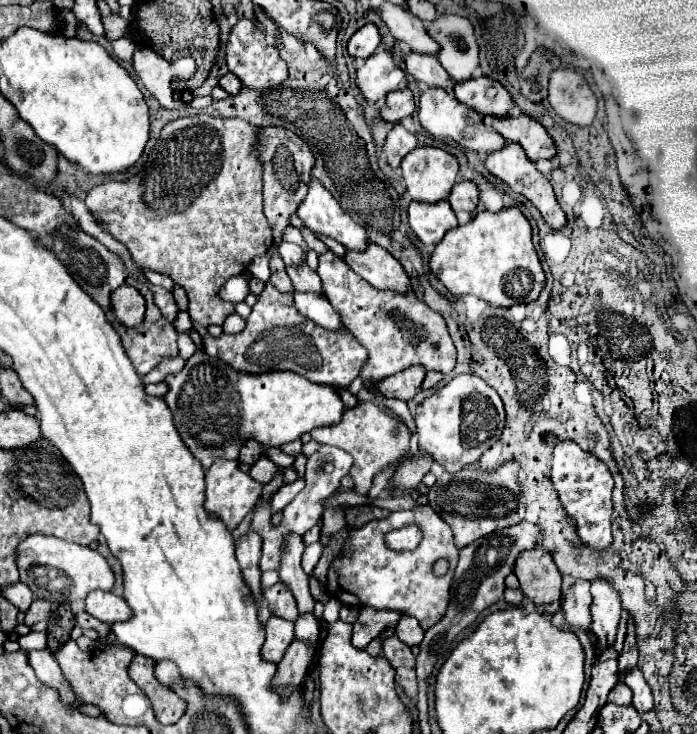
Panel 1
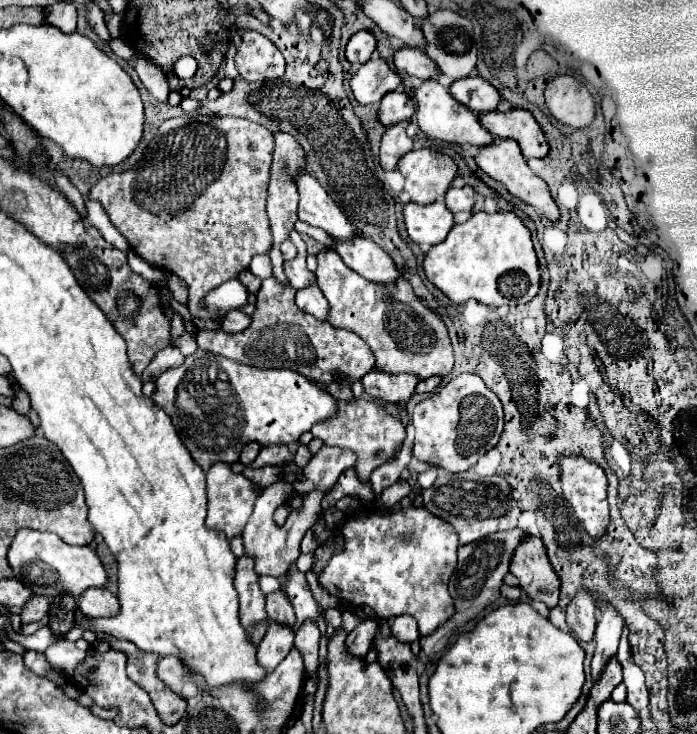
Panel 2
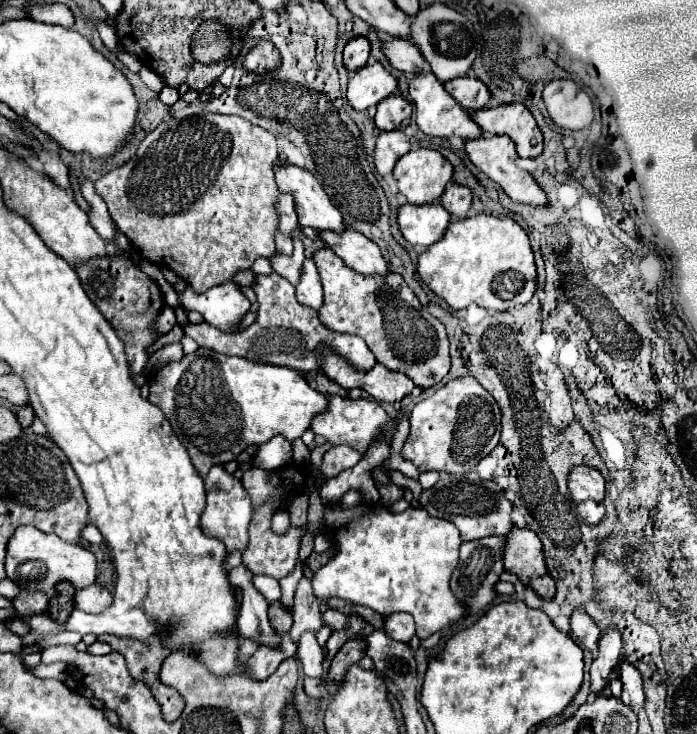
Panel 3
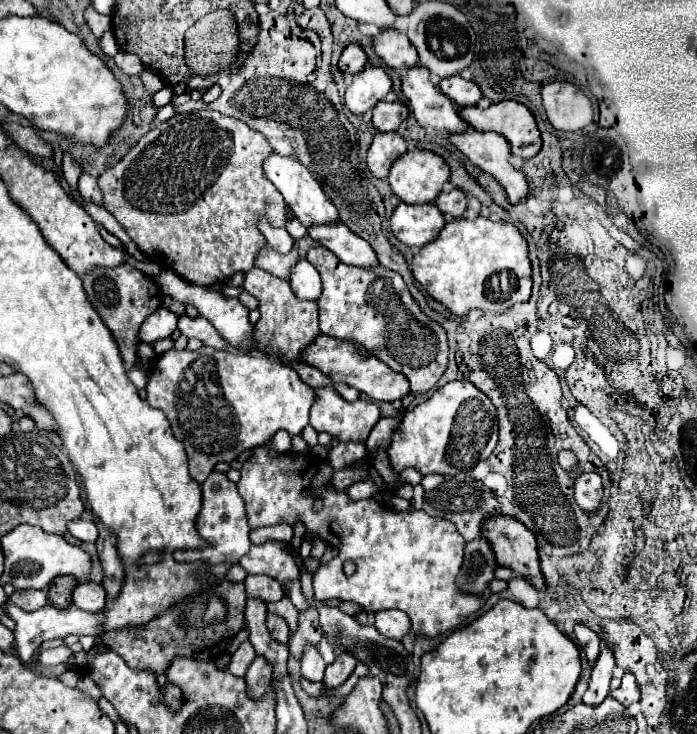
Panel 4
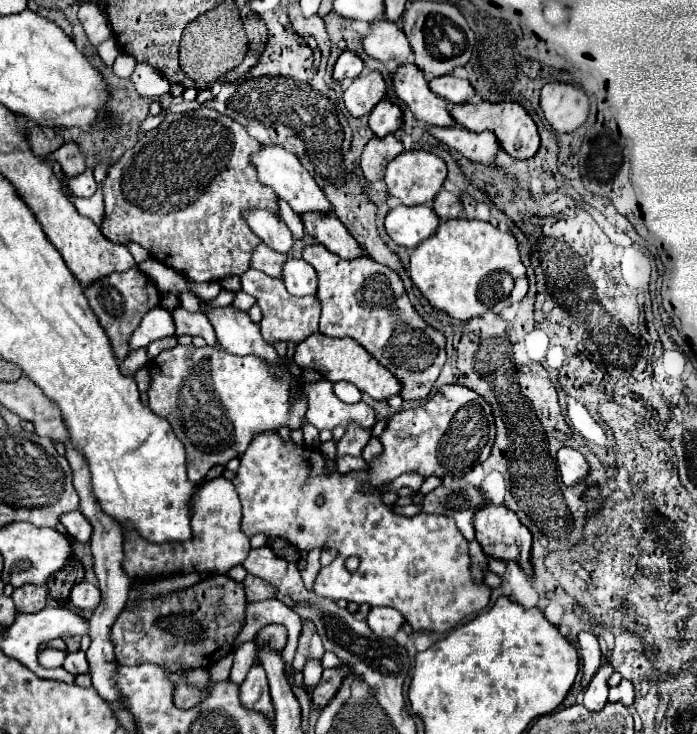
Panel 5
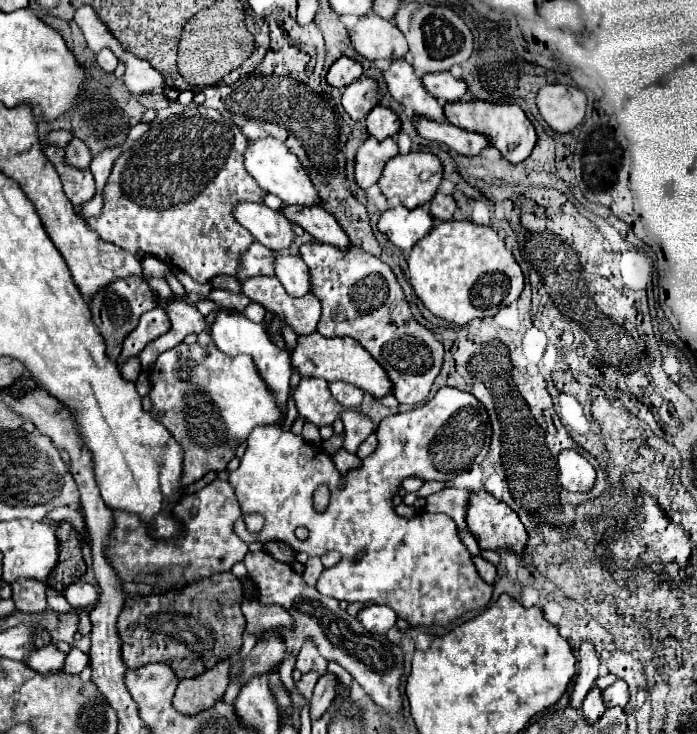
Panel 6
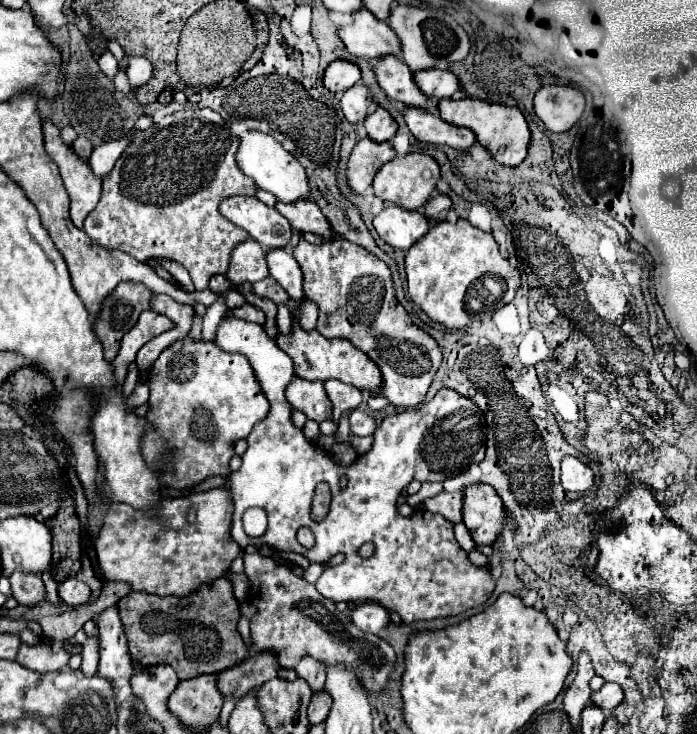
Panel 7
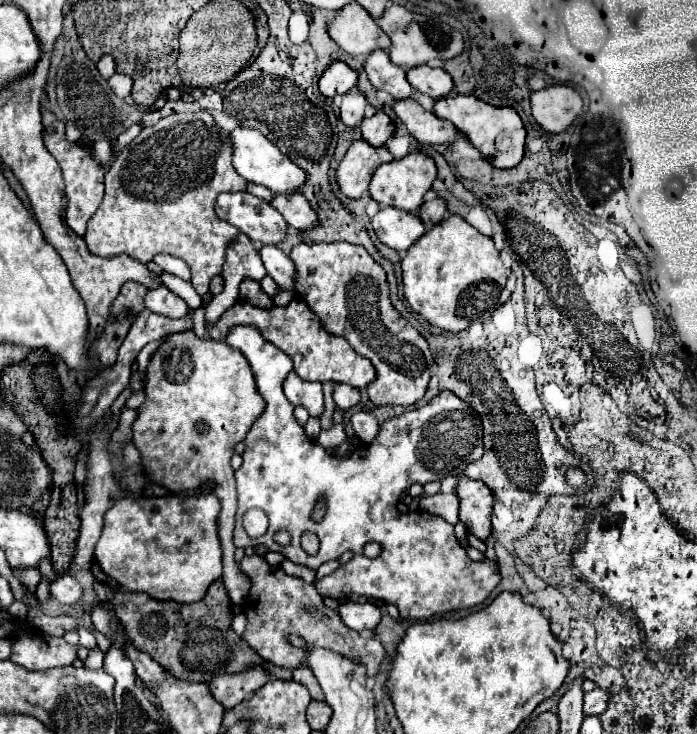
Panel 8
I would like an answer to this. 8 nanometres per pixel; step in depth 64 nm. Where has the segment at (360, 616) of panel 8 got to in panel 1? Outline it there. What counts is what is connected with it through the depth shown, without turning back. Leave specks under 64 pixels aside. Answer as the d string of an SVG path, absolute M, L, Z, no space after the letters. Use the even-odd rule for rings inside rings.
M402 616L402 618L398 620L394 632L396 632L396 636L398 636L404 644L408 644L408 646L420 644L420 640L422 640L422 636L424 636L424 630L420 628L418 620L412 618L412 616Z

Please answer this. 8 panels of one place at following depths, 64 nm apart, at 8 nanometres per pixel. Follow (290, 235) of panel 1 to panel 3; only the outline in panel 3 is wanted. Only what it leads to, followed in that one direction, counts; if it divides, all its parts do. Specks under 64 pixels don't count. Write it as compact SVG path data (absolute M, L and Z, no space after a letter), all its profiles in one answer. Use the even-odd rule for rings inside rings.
M294 236L294 252L290 256L284 256L278 252L274 252L270 256L272 270L276 274L280 274L282 278L286 278L290 284L296 284L296 280L300 278L300 264L302 262L304 262L304 244L298 236Z

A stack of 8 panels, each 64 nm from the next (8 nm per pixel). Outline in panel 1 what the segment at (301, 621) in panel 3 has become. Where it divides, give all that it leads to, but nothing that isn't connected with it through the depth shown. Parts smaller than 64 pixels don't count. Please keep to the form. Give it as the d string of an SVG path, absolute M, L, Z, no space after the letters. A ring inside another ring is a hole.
M288 536L282 564L280 564L280 582L294 594L298 614L314 610L314 598L308 590L308 574L300 568L300 558L304 552L304 542L300 536Z

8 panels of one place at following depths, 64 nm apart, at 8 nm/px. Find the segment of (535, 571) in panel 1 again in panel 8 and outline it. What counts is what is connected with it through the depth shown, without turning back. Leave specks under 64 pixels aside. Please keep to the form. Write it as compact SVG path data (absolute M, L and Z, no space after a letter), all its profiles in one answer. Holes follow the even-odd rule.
M468 476L458 478L456 494L460 500L460 522L480 540L486 540L490 536L490 514L492 514L492 502L494 496L490 488L480 482L472 480Z

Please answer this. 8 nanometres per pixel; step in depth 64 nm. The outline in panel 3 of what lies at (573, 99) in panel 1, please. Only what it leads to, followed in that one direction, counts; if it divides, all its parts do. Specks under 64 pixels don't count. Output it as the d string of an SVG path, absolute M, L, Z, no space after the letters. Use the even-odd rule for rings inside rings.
M552 80L542 92L548 116L560 128L584 130L592 122L592 100L572 80Z

